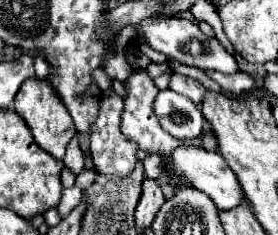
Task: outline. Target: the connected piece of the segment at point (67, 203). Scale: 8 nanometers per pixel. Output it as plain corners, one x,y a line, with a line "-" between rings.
71,186
71,188
63,188
63,196
61,196
61,202
59,202
59,214
61,218
65,218
69,214
69,210
73,210
79,202
81,202
81,196
83,192
77,188
77,186

